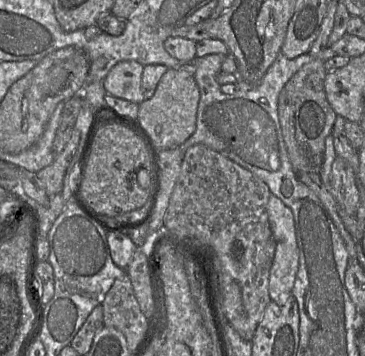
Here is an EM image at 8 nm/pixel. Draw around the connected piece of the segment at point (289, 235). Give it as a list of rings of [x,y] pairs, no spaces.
[[[270,195],[266,211],[276,247],[269,271],[268,293],[271,301],[283,304],[291,294],[299,267],[294,217],[283,202]]]

